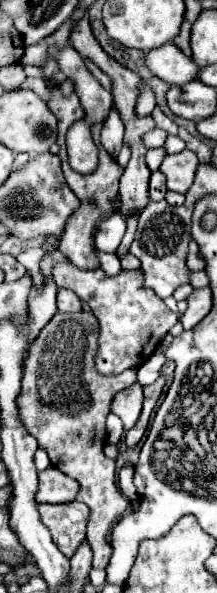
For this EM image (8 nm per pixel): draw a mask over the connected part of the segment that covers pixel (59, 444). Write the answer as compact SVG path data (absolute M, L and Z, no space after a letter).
M58 312L30 346L16 404L22 424L38 440L38 446L48 452L52 466L80 482L76 500L92 510L86 536L94 550L94 568L106 568L112 556L108 542L110 530L130 508L130 500L126 500L116 486L116 462L102 452L106 442L106 416L116 392L136 382L136 368L116 376L98 374L94 362L96 348L98 324L92 312Z

